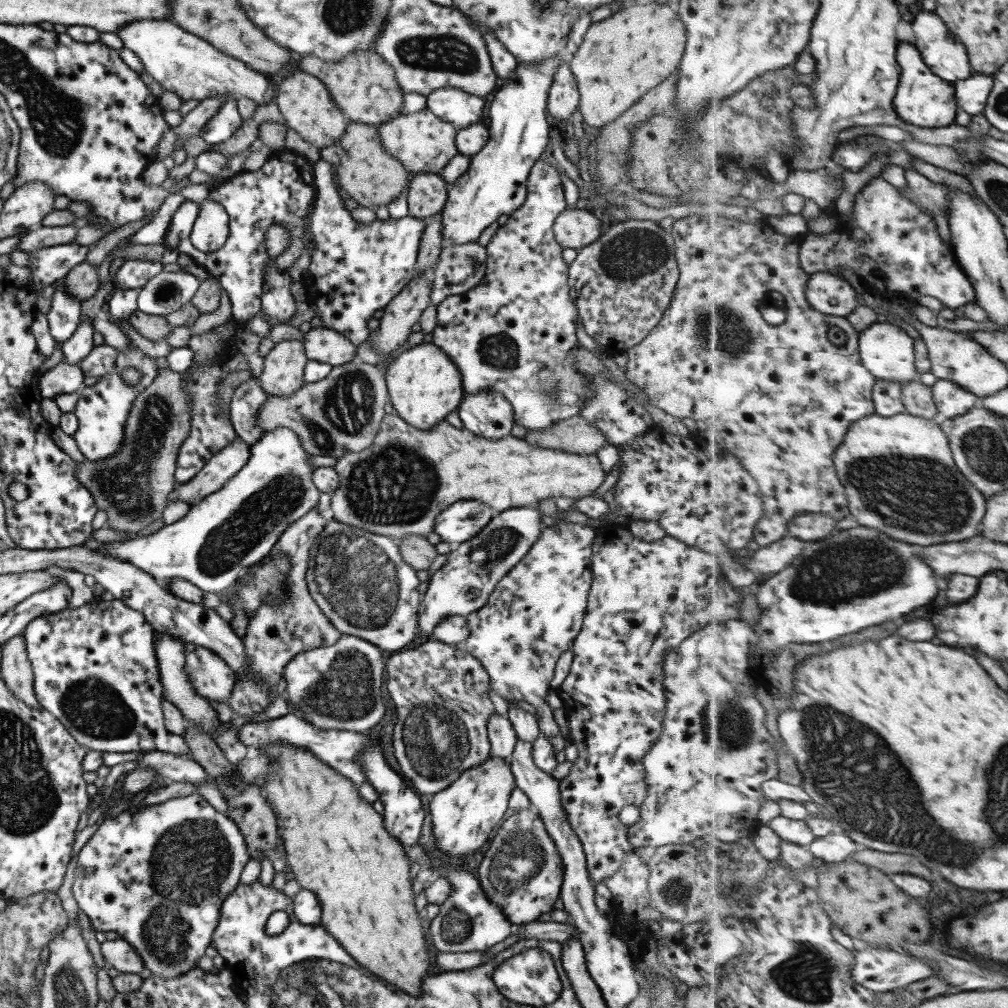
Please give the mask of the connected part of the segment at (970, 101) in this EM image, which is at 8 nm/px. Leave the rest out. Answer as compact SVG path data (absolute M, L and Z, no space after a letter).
M975 72L971 78L959 80L956 88L958 106L969 114L981 114L994 87L994 75Z

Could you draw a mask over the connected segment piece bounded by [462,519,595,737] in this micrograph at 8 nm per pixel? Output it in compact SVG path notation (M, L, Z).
M555 519L553 526L544 525L525 556L509 572L505 572L501 580L497 580L485 605L471 615L463 616L469 627L469 636L462 647L485 669L489 688L503 699L531 704L539 712L539 716L535 716L538 730L547 737L559 736L559 727L552 717L552 709L545 702L545 696L551 688L549 681L557 657L570 648L581 628L591 584L593 538L595 530L590 525L580 526L560 519Z

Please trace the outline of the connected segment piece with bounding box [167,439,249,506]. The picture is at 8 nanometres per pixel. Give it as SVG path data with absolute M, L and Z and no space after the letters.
M234 439L213 454L192 479L177 484L167 494L167 504L177 498L188 506L194 505L208 494L221 489L223 483L245 466L248 457L249 445L241 439Z

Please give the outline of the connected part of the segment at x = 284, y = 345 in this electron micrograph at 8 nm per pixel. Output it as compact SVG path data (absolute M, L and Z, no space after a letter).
M281 341L275 344L266 355L267 356L262 360L262 372L256 378L264 393L277 397L289 397L292 396L299 388L302 388L303 384L305 384L302 377L304 367L308 361L306 360L303 346L300 341Z

